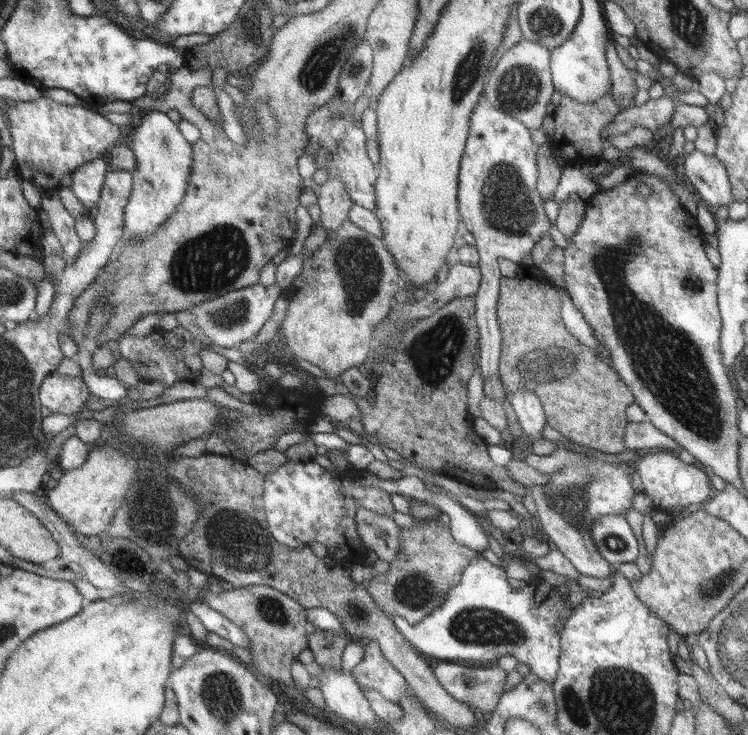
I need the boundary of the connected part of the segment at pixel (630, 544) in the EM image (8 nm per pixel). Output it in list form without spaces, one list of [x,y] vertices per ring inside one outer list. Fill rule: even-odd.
[[[600,515],[593,525],[593,540],[598,552],[610,563],[634,563],[640,544],[626,522],[626,515]]]

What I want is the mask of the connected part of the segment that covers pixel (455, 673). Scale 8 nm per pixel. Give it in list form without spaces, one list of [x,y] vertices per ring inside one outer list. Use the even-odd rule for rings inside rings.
[[[444,661],[436,662],[433,673],[441,681],[441,685],[450,693],[450,696],[469,707],[480,708],[482,713],[490,713],[499,706],[499,700],[505,694],[506,688],[504,686],[506,686],[506,676],[509,672],[496,664],[470,667],[452,661]]]

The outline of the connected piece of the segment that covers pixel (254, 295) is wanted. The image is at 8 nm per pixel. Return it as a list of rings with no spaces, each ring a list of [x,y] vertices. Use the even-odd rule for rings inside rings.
[[[277,283],[266,288],[262,285],[253,285],[250,288],[231,291],[226,295],[199,302],[180,312],[192,314],[192,324],[196,326],[196,330],[200,330],[214,344],[226,348],[238,348],[241,343],[254,340],[266,321],[271,318],[274,302],[282,296],[280,289]]]

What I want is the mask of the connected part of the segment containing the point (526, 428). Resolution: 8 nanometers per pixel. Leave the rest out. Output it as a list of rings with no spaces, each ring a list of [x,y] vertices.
[[[524,389],[516,390],[514,395],[509,396],[512,408],[519,418],[523,433],[529,440],[537,440],[542,436],[542,430],[547,424],[547,414],[540,403],[540,398],[532,391]]]

